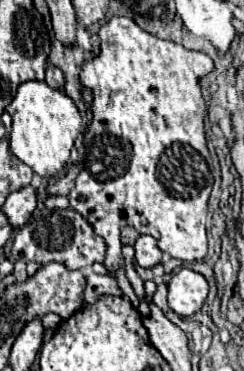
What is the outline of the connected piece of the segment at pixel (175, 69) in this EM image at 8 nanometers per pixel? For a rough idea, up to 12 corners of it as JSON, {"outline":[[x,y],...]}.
{"outline":[[114,16],[68,202],[122,226],[208,250],[210,56]]}

